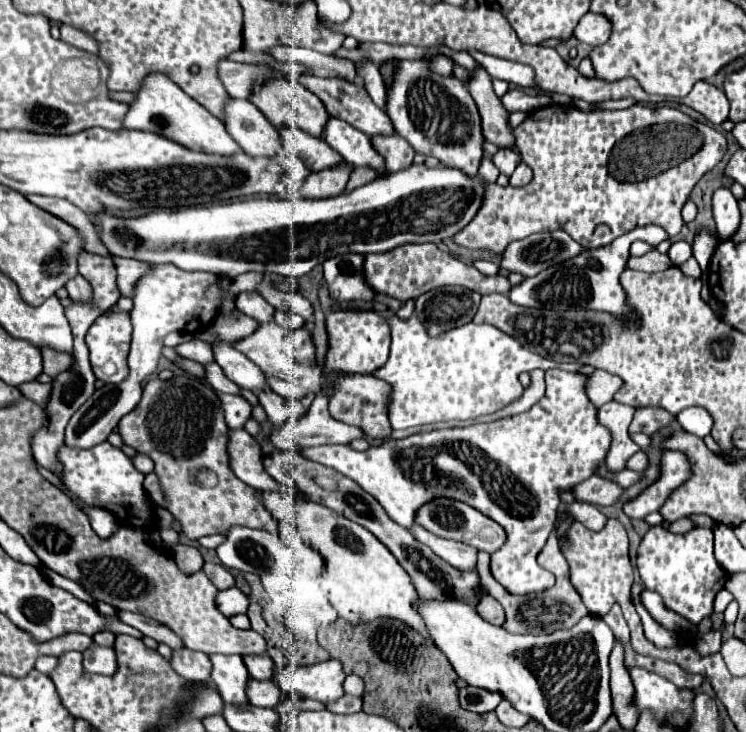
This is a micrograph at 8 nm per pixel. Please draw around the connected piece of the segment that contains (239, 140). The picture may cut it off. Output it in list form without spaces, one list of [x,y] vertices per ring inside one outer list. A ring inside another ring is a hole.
[[[228,98],[224,106],[224,126],[234,142],[250,156],[278,156],[280,132],[250,100]]]

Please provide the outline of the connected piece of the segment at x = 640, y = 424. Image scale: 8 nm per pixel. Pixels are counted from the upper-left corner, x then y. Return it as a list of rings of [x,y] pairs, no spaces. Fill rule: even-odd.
[[[656,406],[638,408],[638,410],[636,410],[636,418],[632,420],[630,432],[654,434],[656,430],[668,426],[672,420],[674,420],[674,418],[672,418],[664,408],[656,408]]]

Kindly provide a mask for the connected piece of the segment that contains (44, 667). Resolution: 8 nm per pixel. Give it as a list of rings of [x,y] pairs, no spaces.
[[[40,656],[35,664],[35,669],[43,674],[49,675],[58,665],[58,659],[53,656]]]

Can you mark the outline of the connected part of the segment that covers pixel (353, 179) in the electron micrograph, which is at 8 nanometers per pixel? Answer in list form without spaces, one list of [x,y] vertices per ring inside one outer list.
[[[368,166],[354,168],[354,170],[352,170],[352,174],[350,174],[350,182],[348,182],[346,190],[348,190],[348,192],[352,192],[354,188],[364,186],[366,182],[372,182],[374,178],[378,178],[378,174],[376,174],[376,170],[374,170],[374,168],[368,168]]]

